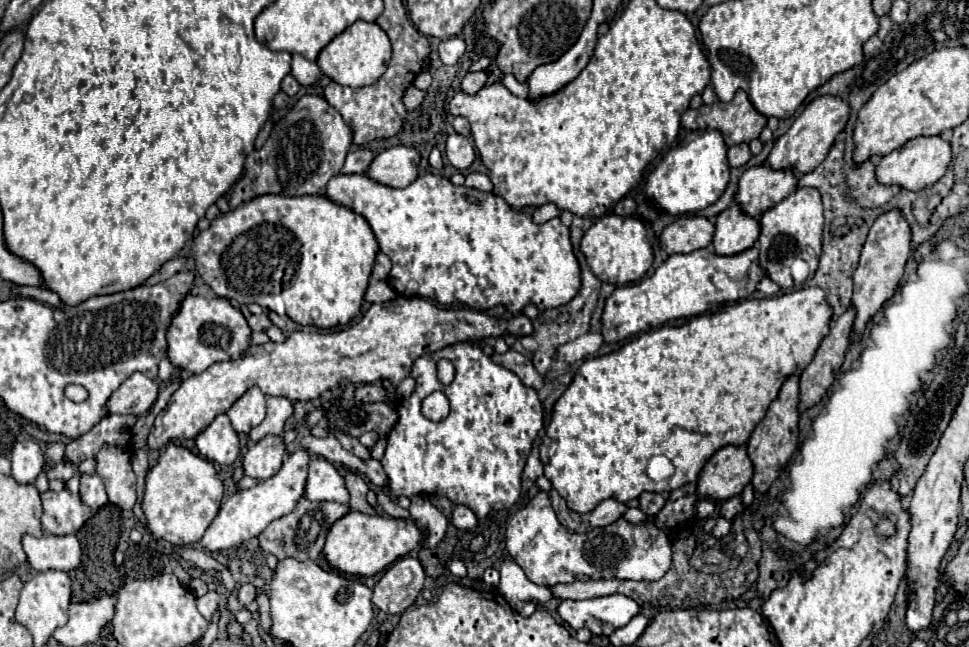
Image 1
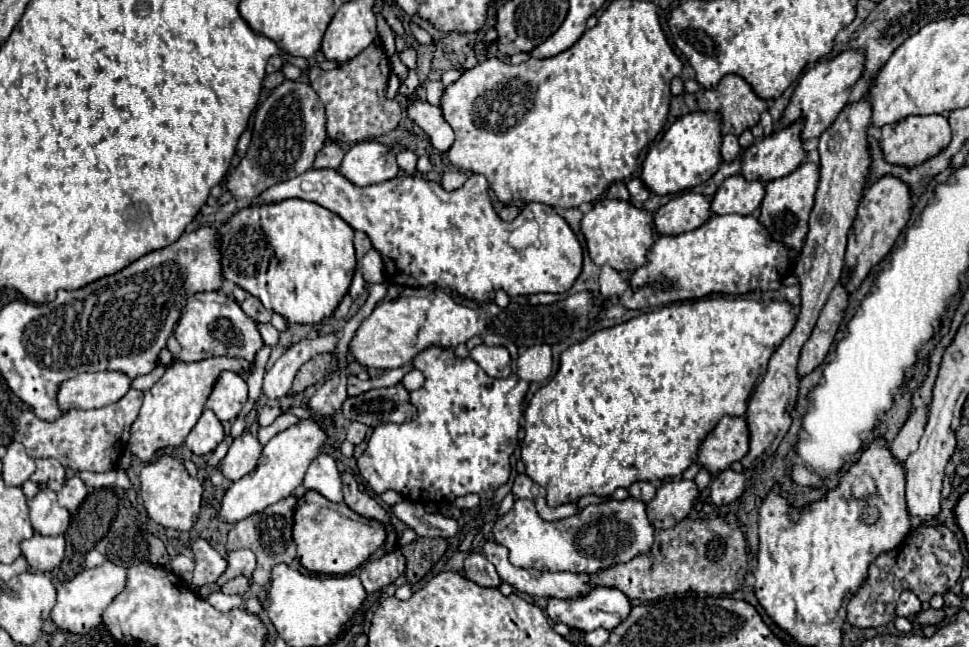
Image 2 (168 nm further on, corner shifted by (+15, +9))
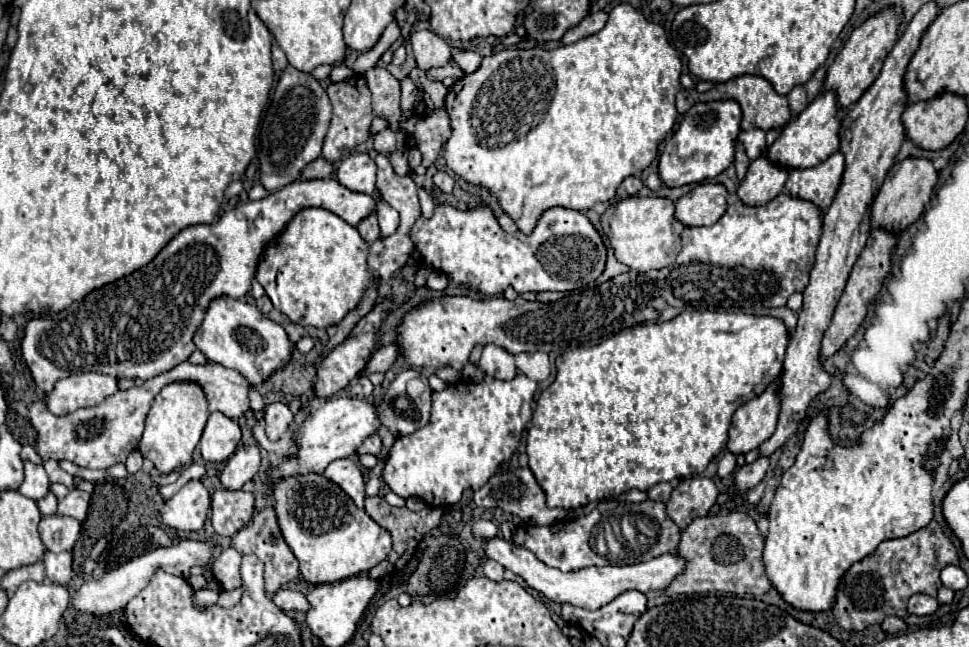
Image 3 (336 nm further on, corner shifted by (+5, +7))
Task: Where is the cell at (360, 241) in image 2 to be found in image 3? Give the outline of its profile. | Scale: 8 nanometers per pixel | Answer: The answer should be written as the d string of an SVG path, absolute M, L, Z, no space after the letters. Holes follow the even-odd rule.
M371 213L369 217L361 219L359 225L357 225L357 231L361 233L361 237L367 241L367 243L373 243L381 233L379 233L379 225L377 225L377 215Z

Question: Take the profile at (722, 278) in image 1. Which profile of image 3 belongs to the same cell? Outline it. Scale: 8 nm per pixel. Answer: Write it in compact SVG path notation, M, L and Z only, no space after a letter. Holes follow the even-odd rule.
M781 193L777 195L775 199L771 199L769 203L765 205L745 205L743 201L735 201L727 207L727 211L723 213L723 217L709 225L709 227L685 227L683 231L683 249L677 257L677 261L673 265L669 265L667 269L661 271L661 275L657 277L657 289L659 289L659 295L673 307L699 307L699 309L731 309L731 311L749 311L751 305L755 303L761 303L763 307L783 307L787 303L787 299L797 293L797 291L803 291L809 283L809 271L815 263L815 249L817 249L817 243L821 239L821 233L823 233L823 219L821 219L821 209L811 203L811 201L805 201L805 199L799 199L799 197L793 197L789 193Z

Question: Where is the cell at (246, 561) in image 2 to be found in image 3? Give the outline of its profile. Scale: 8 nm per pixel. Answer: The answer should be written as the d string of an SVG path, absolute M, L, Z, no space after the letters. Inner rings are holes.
M233 547L225 549L219 557L215 557L211 569L217 581L221 583L223 591L233 591L241 587L241 575L239 575L239 565L241 565L241 553L235 551Z

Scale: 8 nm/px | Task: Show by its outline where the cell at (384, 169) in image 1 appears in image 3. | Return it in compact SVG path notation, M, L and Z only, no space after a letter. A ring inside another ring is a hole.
M355 153L337 165L335 179L343 187L347 187L355 193L369 195L375 189L375 173L377 173L377 167L375 167L373 159L367 153Z

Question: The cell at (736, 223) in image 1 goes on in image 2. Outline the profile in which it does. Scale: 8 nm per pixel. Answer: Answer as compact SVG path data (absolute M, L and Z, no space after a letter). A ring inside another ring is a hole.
M733 175L723 181L715 197L711 199L713 215L753 215L765 195L765 185L759 181L745 181L741 175Z

